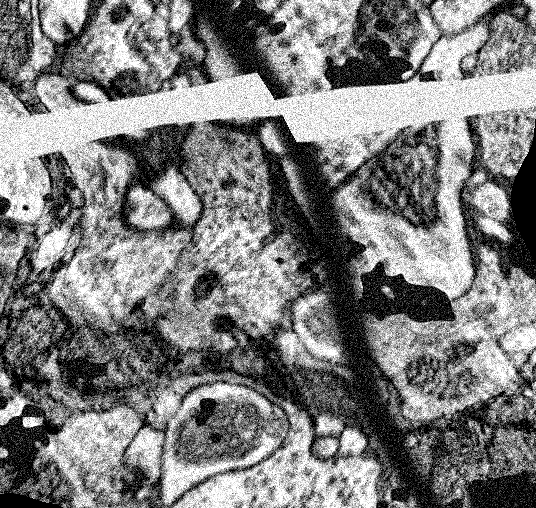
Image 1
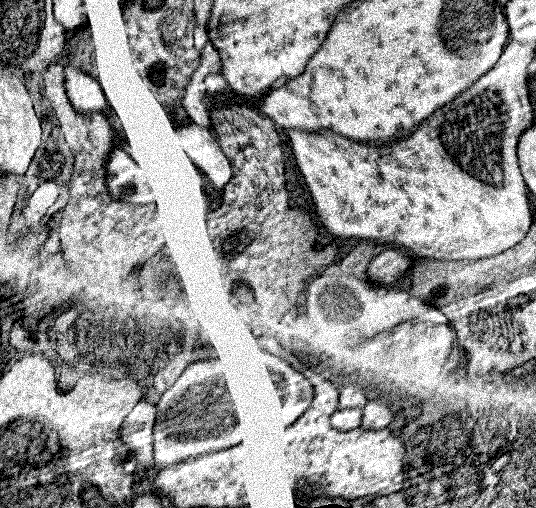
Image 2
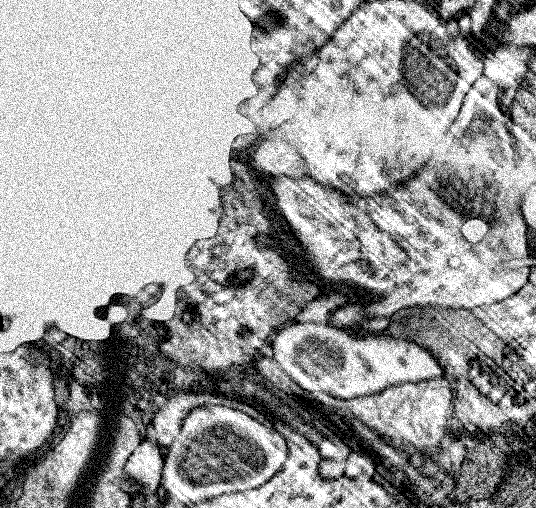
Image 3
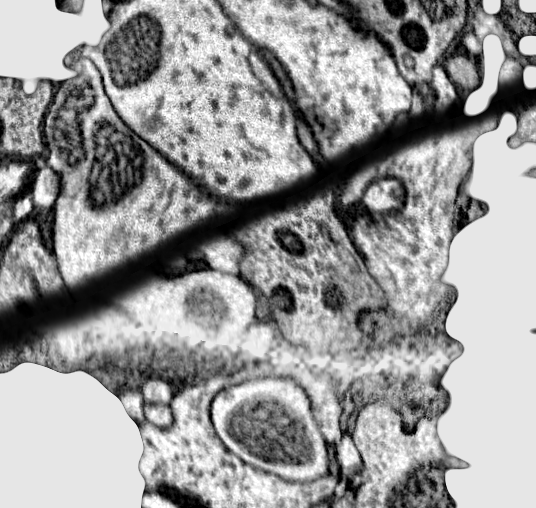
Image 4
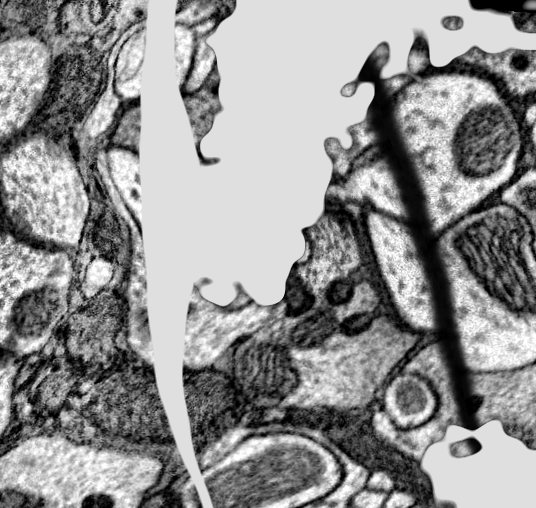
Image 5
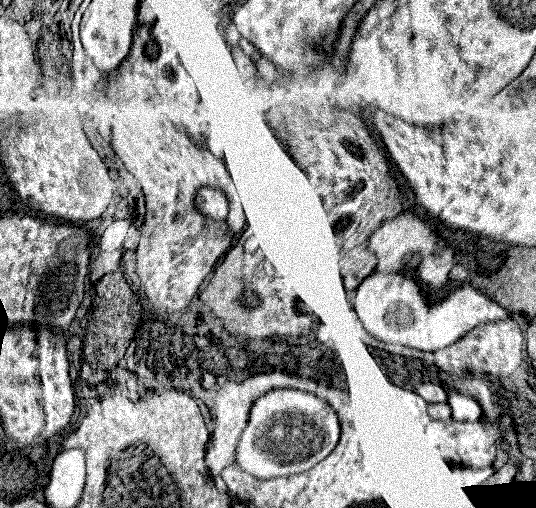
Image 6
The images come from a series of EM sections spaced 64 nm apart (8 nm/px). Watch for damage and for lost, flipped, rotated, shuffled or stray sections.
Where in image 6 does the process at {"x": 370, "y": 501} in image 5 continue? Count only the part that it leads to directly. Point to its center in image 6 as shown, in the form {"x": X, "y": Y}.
{"x": 439, "y": 413}

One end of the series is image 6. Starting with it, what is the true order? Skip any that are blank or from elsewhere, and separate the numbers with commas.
6, 4, 3, 1, 2, 5

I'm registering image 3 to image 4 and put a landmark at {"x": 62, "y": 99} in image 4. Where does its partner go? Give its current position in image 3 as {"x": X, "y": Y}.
{"x": 502, "y": 125}

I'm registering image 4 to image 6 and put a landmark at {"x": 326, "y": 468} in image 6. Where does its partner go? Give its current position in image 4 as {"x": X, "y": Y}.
{"x": 223, "y": 455}

